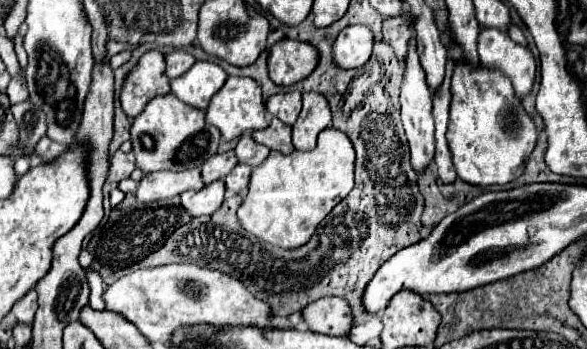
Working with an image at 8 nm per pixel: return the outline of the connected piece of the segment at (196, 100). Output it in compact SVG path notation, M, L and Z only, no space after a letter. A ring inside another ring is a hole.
M195 61L181 77L171 81L171 93L191 107L207 109L211 97L223 87L227 73L213 61Z

